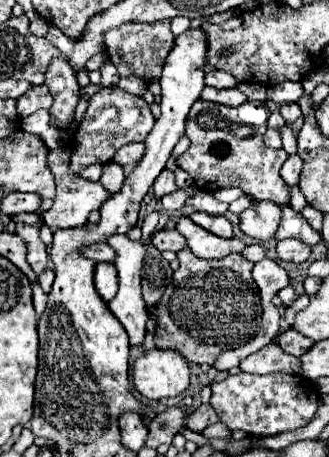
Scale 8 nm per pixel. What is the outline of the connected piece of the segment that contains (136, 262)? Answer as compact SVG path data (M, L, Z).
M125 234L112 235L107 242L117 252L115 266L117 266L117 272L119 272L119 292L109 302L109 308L115 314L115 318L123 324L123 328L127 330L129 344L139 346L145 338L145 322L147 322L147 308L145 308L145 302L143 302L143 296L141 296L141 266L143 266L143 256L147 252L147 246L143 246L141 242L126 239Z

